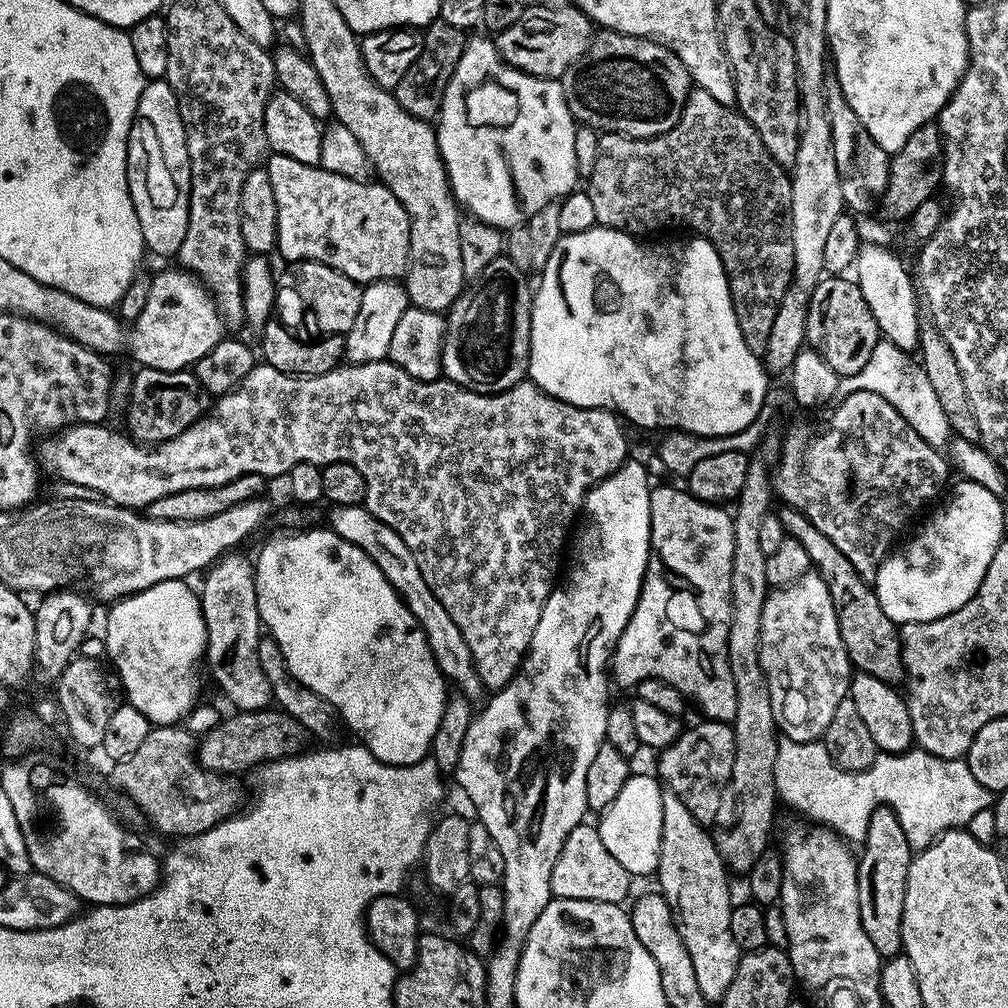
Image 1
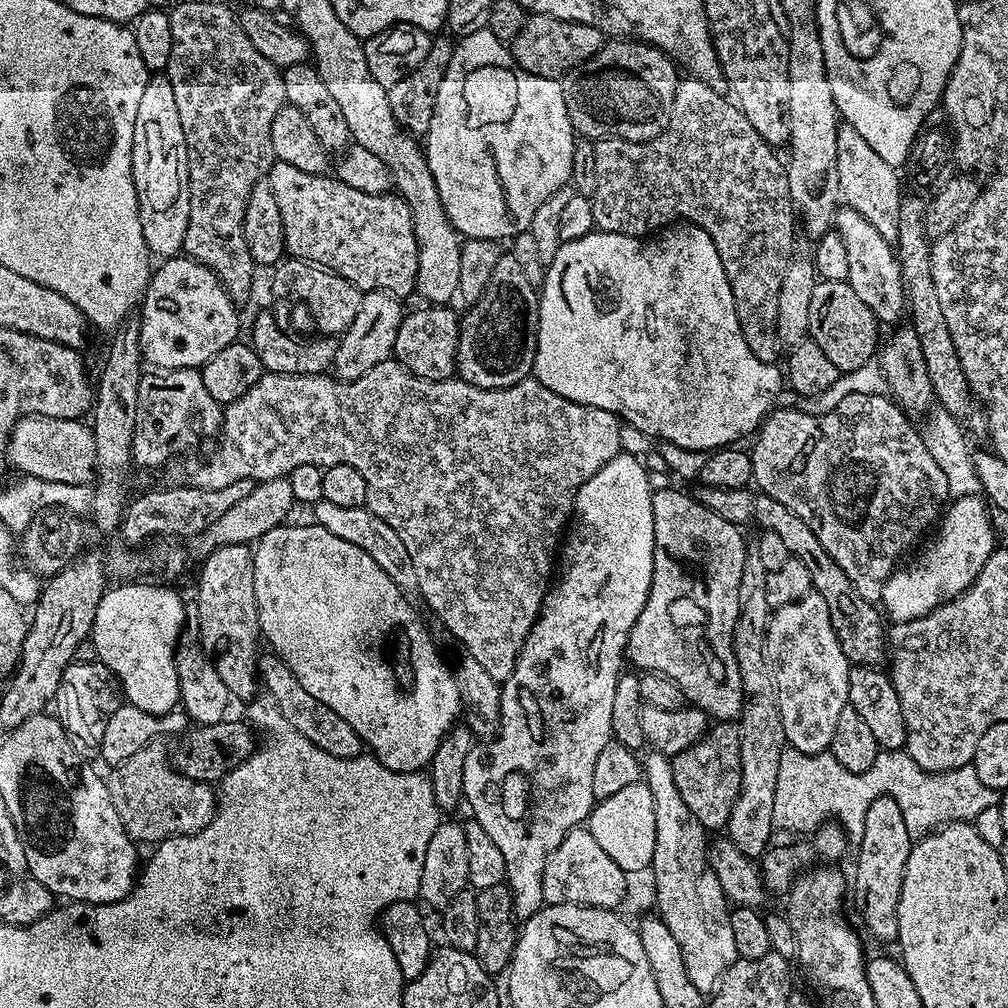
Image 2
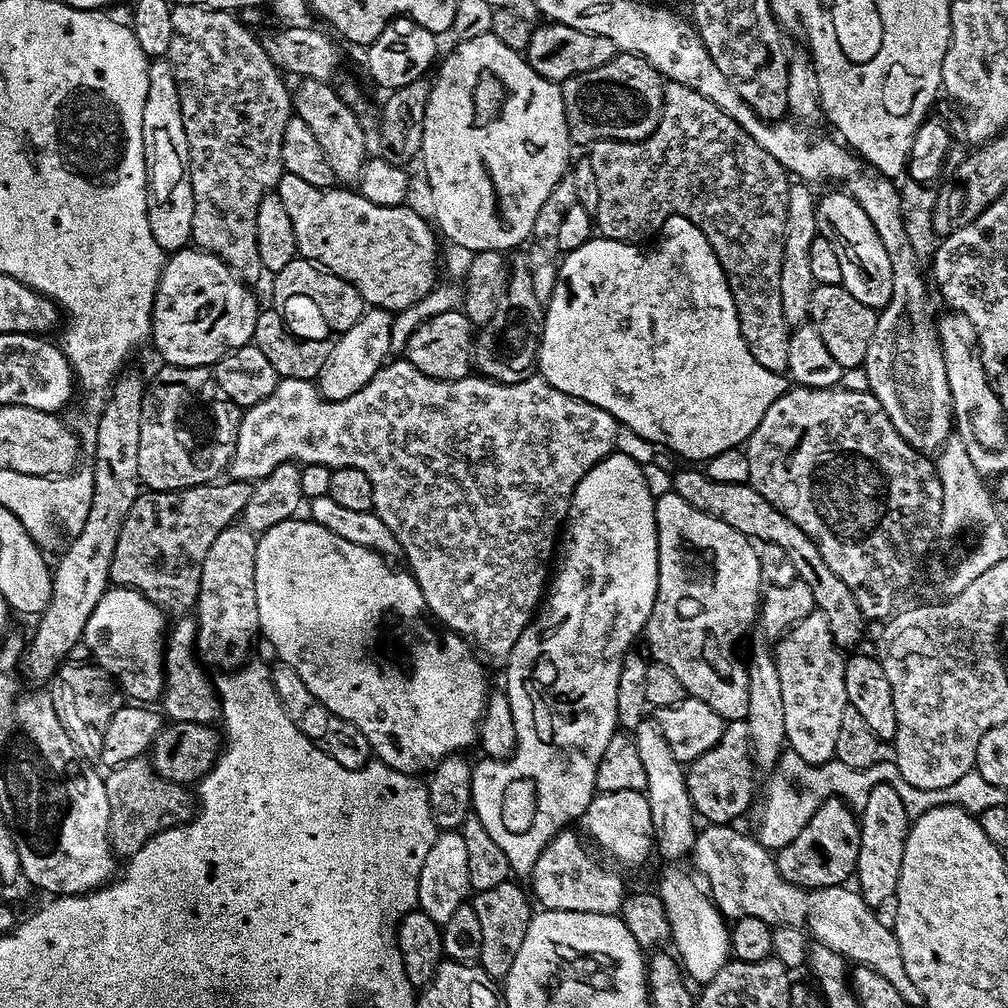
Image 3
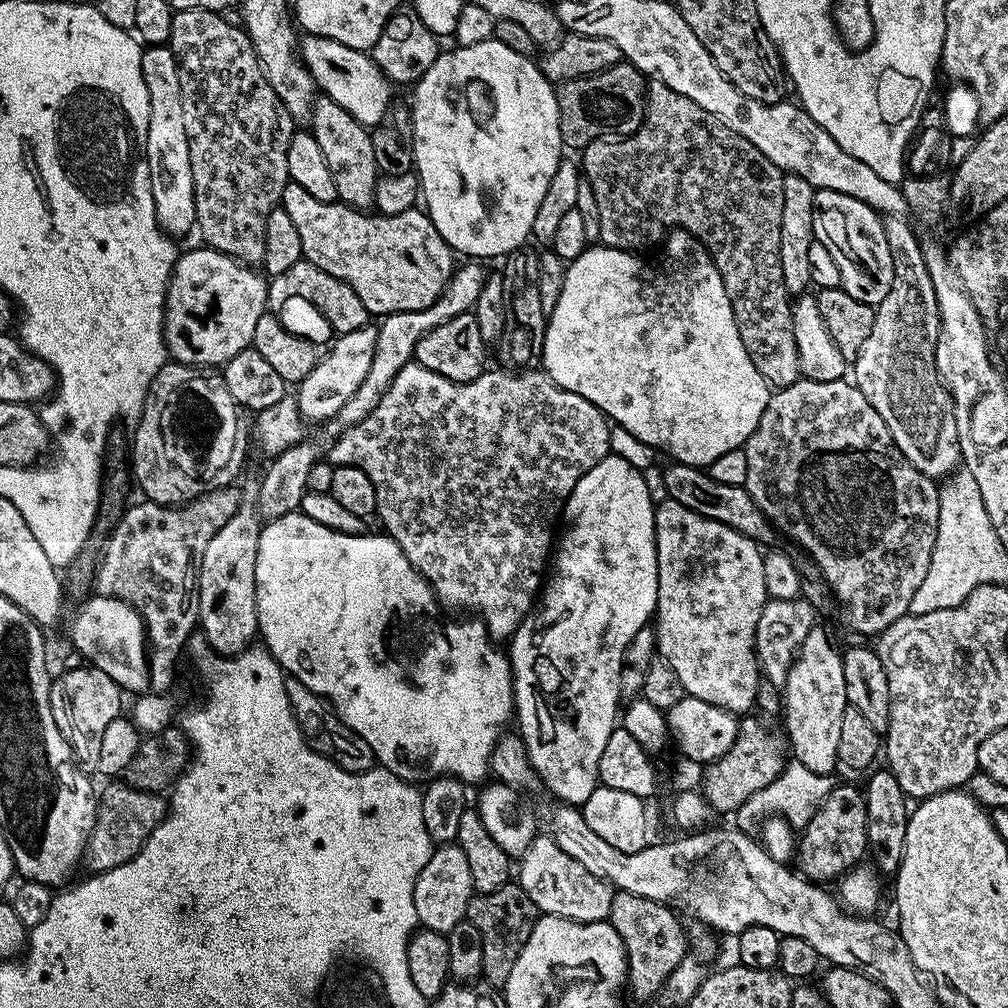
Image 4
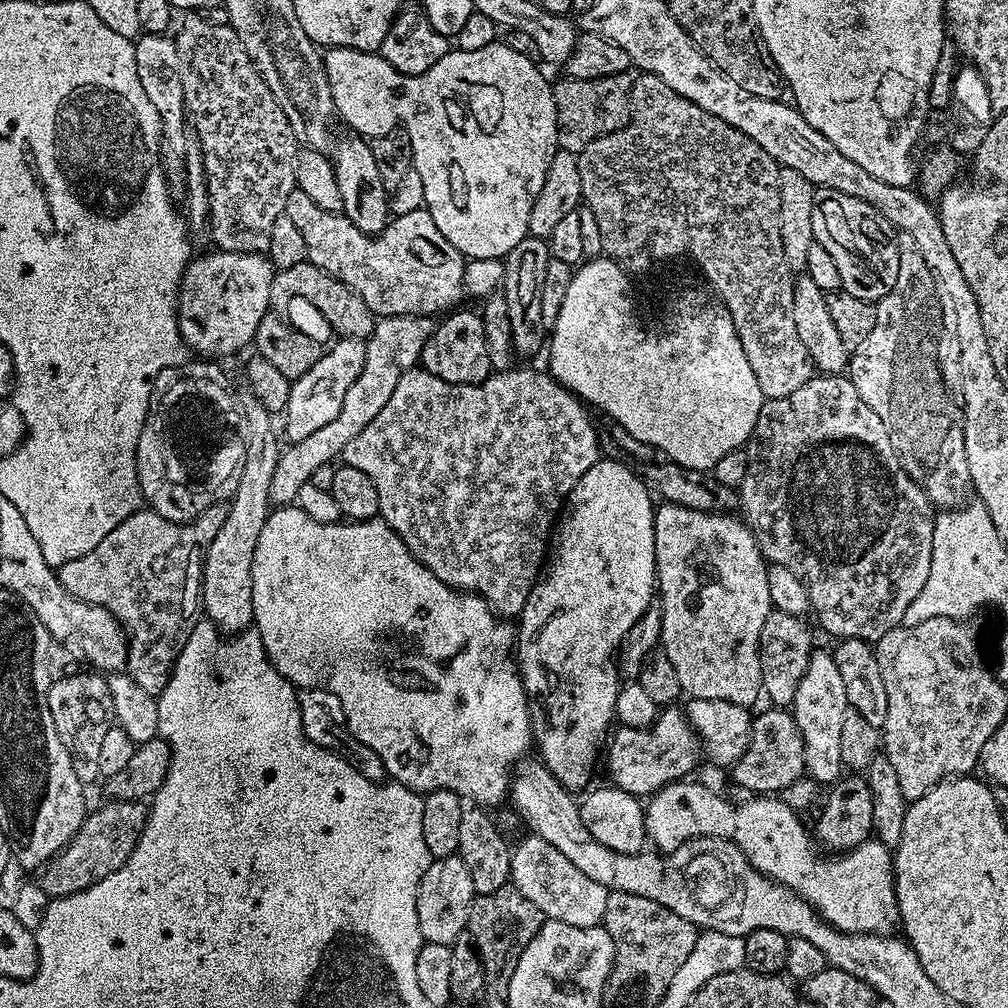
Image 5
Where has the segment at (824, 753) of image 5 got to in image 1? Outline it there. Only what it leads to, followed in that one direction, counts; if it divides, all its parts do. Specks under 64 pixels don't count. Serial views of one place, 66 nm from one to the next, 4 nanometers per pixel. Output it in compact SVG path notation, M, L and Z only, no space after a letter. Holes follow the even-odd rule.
M809 570L792 584L769 591L762 606L760 661L770 686L770 704L774 706L776 727L783 739L794 742L819 741L826 726L830 726L830 718L834 718L834 710L838 710L838 702L849 695L854 675L852 662L848 659L848 651L838 630L830 590L826 590L826 582L822 582L819 572Z

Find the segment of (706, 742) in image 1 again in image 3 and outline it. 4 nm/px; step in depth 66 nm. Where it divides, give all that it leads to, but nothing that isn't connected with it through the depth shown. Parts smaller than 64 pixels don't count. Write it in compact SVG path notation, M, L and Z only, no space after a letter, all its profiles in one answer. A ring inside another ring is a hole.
M744 720L724 725L722 738L706 754L687 765L684 781L690 794L695 815L708 824L732 824L752 804L757 769L752 762L752 746L748 742L748 726ZM704 819L704 820L703 820Z

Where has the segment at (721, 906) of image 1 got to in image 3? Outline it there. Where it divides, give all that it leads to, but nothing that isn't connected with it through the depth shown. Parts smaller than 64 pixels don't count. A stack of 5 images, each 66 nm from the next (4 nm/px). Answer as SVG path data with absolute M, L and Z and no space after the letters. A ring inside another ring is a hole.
M645 718L634 730L638 759L642 761L642 770L646 770L646 786L644 792L650 802L650 822L655 851L660 852L664 860L680 860L691 853L696 845L698 820L690 802L688 787L684 781L685 765L670 754L670 746L662 738L655 719ZM680 868L666 869L660 876L658 895L666 914L670 944L673 944L671 947L684 969L685 977L692 982L697 980L697 985L703 986L728 963L732 956L732 943L728 937L729 921L721 915L712 897L693 876Z

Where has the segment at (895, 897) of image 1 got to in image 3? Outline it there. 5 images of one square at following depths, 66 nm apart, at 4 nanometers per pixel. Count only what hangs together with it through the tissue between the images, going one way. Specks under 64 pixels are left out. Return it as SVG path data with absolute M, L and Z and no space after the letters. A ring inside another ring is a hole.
M879 784L870 790L870 798L866 798L866 806L859 809L858 819L860 849L854 880L864 901L876 910L879 909L879 904L884 904L887 900L889 903L896 895L910 817L896 787L892 784Z

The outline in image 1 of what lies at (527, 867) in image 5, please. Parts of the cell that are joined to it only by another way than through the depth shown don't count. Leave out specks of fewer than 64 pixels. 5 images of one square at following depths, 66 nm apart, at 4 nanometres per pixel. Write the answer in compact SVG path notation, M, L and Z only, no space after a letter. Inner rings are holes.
M585 822L570 830L562 846L562 854L558 854L554 862L554 874L550 874L552 895L558 899L586 899L623 905L629 899L628 891L634 884L633 877L628 875L628 868L622 866L622 862L618 862L610 850L606 850L599 827L592 825L591 828L590 824Z

